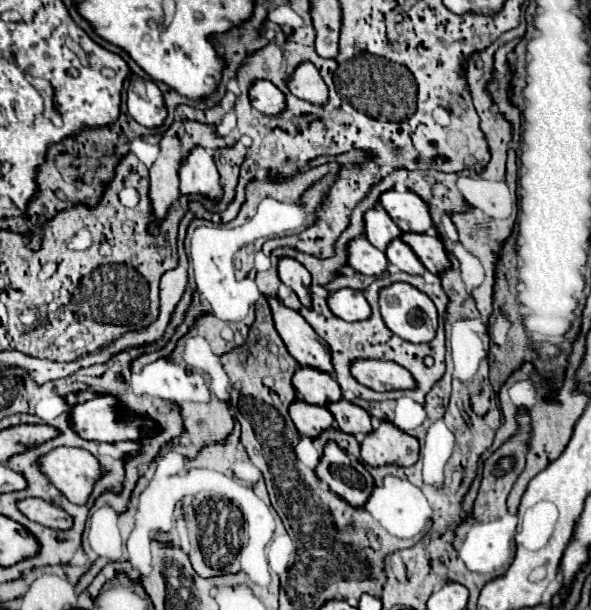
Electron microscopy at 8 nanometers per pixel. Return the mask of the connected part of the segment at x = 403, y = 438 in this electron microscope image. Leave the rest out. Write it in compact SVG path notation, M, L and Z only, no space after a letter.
M380 421L380 425L364 437L360 451L362 451L362 459L372 467L380 467L388 463L408 467L416 463L420 445L416 437L400 431L394 423Z

